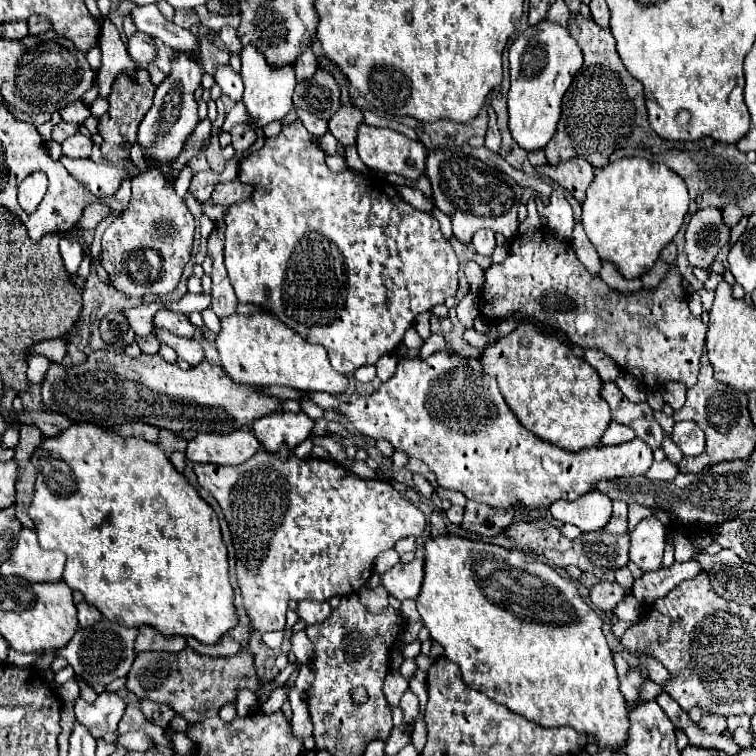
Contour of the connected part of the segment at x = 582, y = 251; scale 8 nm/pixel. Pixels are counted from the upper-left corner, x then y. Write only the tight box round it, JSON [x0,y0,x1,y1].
[572,222,600,274]

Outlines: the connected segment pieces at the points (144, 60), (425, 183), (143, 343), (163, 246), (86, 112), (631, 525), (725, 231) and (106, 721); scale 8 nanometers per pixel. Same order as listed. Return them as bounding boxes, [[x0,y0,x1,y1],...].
[[128,32,156,66],[404,172,432,198],[136,334,160,354],[100,172,194,298],[60,100,90,124],[628,504,650,532],[684,208,730,268],[74,692,126,738]]

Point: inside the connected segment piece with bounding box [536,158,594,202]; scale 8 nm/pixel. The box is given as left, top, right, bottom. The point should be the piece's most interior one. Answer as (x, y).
(576, 175)

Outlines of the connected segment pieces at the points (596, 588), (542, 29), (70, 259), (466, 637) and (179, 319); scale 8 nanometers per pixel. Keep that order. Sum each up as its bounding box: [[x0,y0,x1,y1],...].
[[590,582,626,612],[508,20,582,150],[60,240,84,276],[416,532,628,748],[154,308,194,338]]

